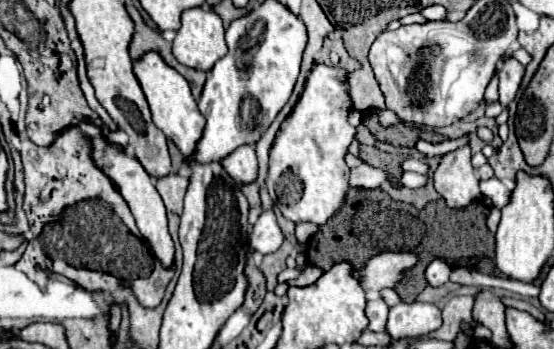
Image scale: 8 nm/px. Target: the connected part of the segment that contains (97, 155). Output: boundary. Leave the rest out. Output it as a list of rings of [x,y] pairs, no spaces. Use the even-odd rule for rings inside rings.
[[[94,137],[92,139],[92,159],[96,163],[96,167],[100,167],[110,179],[112,183],[120,185],[120,193],[126,199],[136,225],[144,237],[144,241],[148,243],[148,247],[152,249],[152,253],[156,255],[156,259],[166,267],[172,269],[174,267],[174,241],[168,233],[168,219],[166,219],[166,207],[162,203],[162,197],[158,195],[152,177],[144,171],[144,167],[136,161],[136,157],[128,157],[124,151],[116,151],[106,139],[102,137]]]

